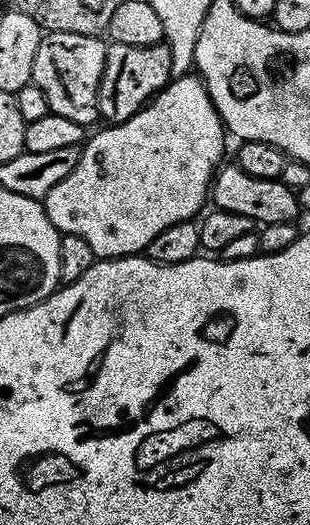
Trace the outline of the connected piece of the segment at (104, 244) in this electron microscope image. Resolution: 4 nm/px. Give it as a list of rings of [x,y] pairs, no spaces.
[[[192,72],[172,78],[151,102],[130,116],[130,120],[103,128],[105,130],[83,143],[78,168],[50,188],[42,205],[61,234],[82,236],[82,240],[94,248],[97,259],[127,258],[147,251],[150,240],[154,240],[162,228],[195,219],[205,209],[204,201],[209,201],[210,187],[222,162],[226,131],[204,87],[204,79]]]

